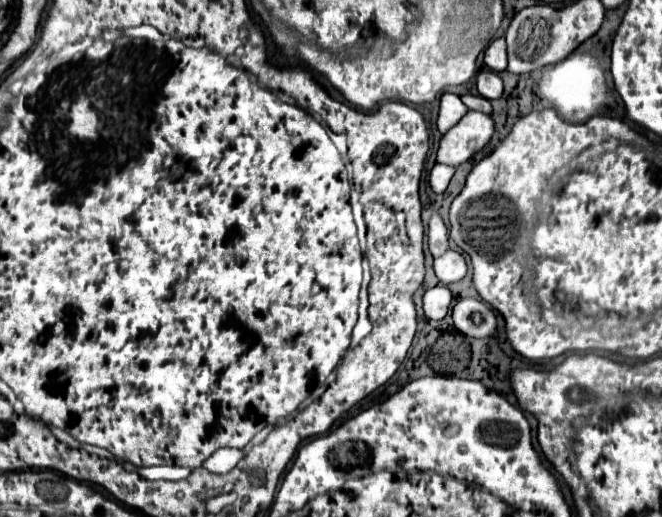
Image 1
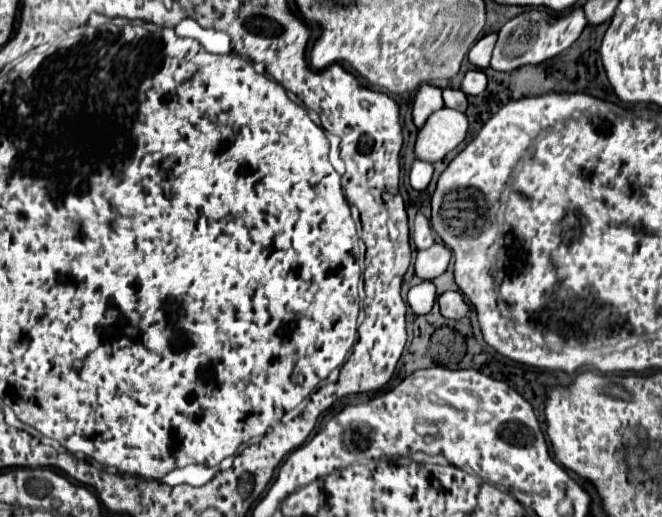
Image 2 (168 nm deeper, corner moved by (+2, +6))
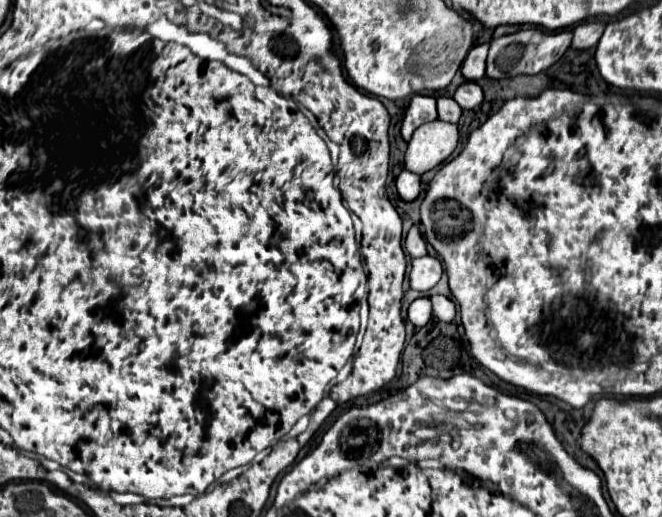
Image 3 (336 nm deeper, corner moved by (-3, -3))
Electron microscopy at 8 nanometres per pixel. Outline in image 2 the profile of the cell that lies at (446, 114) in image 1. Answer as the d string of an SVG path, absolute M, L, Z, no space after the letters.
M420 85L414 97L414 105L412 105L412 121L414 125L420 129L420 125L424 125L424 121L428 119L430 113L434 113L436 109L444 107L442 101L442 89L432 87L432 85Z

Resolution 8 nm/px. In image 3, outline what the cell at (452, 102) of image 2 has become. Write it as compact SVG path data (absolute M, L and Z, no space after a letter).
M447 96L437 98L437 112L439 112L439 120L445 120L445 122L459 122L463 114L461 106L457 106L457 102Z

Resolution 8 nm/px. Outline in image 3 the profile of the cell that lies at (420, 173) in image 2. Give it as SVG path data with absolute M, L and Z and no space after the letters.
M403 170L397 178L397 190L403 200L407 200L407 202L415 200L421 194L421 176L413 174L409 170Z

